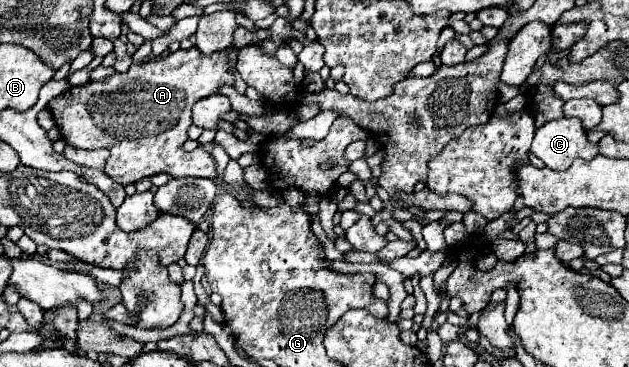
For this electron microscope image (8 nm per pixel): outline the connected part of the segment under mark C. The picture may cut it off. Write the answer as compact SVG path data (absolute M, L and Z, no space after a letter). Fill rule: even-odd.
M558 118L536 130L530 152L536 154L548 168L564 171L576 158L594 158L598 154L598 146L588 142L578 118Z

